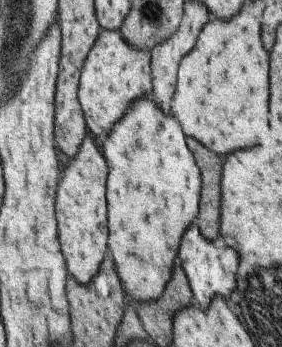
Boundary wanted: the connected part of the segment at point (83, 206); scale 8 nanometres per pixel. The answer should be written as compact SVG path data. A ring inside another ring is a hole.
M87 137L75 159L63 171L63 177L55 188L55 217L57 217L57 237L61 253L65 257L67 273L81 285L87 285L97 273L101 257L105 253L107 241L107 221L105 221L105 177L107 167L97 151L95 143Z

